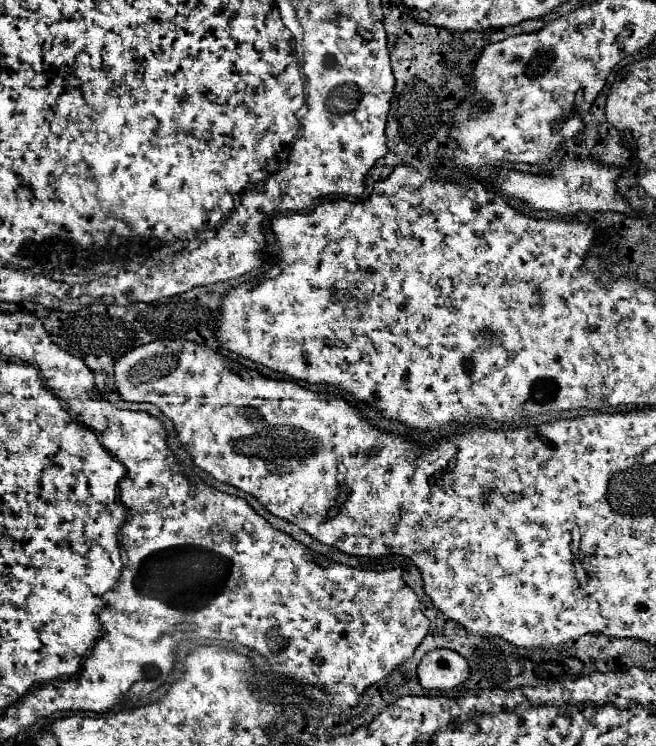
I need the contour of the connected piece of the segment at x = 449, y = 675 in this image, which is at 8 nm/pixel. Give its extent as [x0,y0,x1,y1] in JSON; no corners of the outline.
[417,650,469,690]

